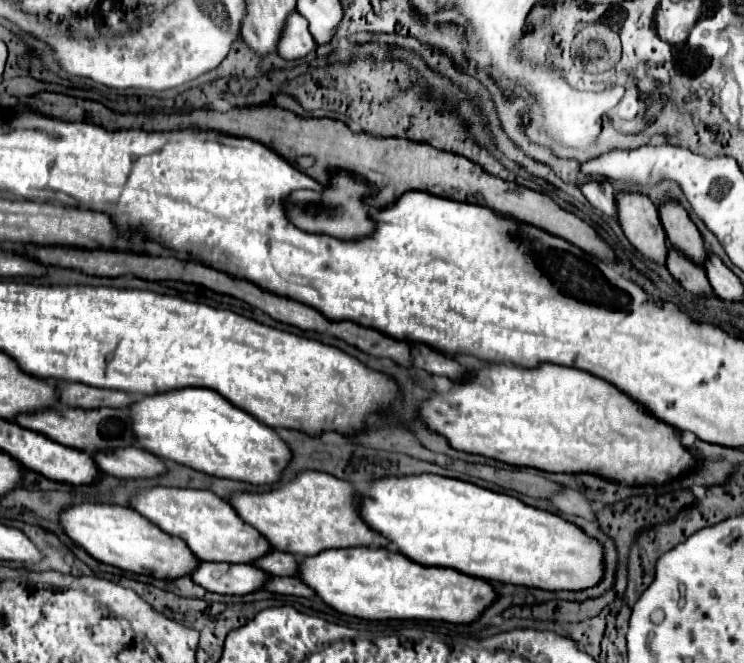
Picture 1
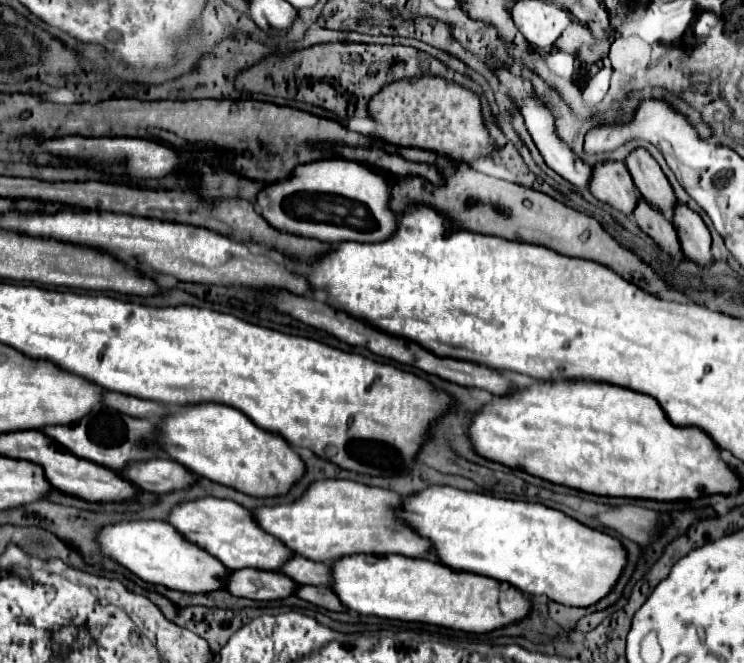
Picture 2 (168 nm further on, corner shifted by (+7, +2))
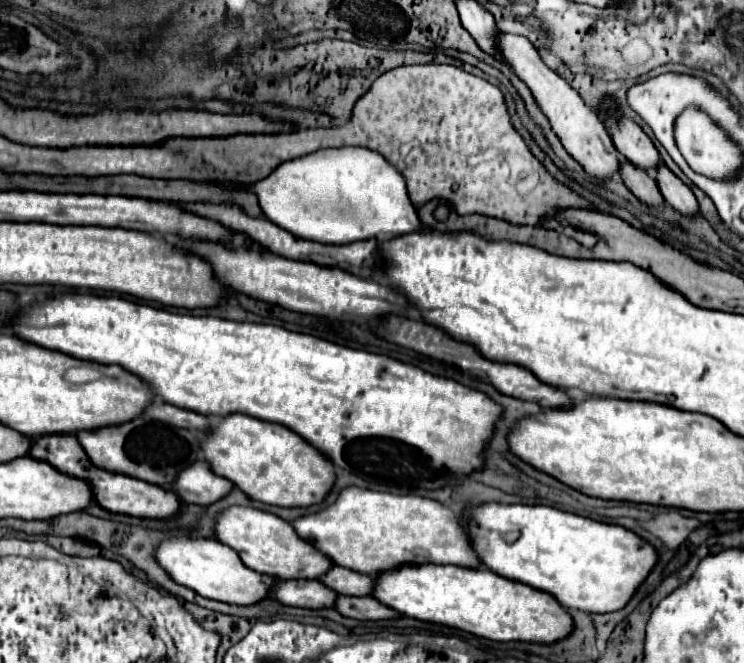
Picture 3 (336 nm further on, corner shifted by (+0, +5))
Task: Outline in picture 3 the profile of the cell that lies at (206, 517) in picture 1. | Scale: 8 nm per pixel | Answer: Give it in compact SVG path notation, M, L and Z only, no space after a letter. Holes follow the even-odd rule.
M232 505L220 511L214 517L214 531L216 539L228 547L232 547L242 563L258 573L278 577L278 579L318 579L326 569L332 567L332 561L314 549L308 541L300 539L288 521L254 509L254 507L240 507Z

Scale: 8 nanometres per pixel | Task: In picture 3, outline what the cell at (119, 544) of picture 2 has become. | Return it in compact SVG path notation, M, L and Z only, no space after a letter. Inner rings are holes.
M170 537L158 543L154 547L154 559L158 565L178 583L184 585L198 595L214 601L224 601L224 603L236 603L236 605L252 605L260 599L266 597L270 589L270 575L256 573L248 569L238 553L230 549L228 545L222 545L216 539L204 539L204 537Z

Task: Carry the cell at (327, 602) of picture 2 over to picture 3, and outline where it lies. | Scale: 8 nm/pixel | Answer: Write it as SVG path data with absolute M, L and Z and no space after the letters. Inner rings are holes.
M338 595L338 603L334 603L334 609L342 613L344 617L360 619L360 621L378 621L378 619L392 619L398 617L394 609L388 609L386 605L378 603L374 597L350 597L350 595Z

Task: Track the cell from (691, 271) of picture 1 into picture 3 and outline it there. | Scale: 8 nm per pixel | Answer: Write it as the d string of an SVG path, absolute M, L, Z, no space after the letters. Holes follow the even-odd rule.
M622 159L620 165L620 177L624 181L624 185L646 205L650 207L662 207L664 205L664 197L662 193L658 193L658 183L648 177L648 173L644 173L642 169L630 165L628 161Z

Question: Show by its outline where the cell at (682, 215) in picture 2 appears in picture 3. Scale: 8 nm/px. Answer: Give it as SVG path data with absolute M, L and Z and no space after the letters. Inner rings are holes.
M660 163L660 167L658 167L656 183L658 183L660 193L666 199L666 203L670 203L678 213L682 213L690 219L700 213L700 207L698 207L698 201L696 201L692 189L688 185L684 185L664 163Z

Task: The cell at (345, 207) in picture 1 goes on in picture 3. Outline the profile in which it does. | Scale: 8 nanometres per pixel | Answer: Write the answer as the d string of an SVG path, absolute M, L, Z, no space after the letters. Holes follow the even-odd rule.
M340 147L340 149L320 149L306 157L298 157L282 163L274 173L254 185L242 185L256 193L262 213L274 221L278 227L294 233L296 237L344 245L362 239L376 239L380 235L406 235L422 227L416 209L406 193L404 177L376 151L364 147Z

